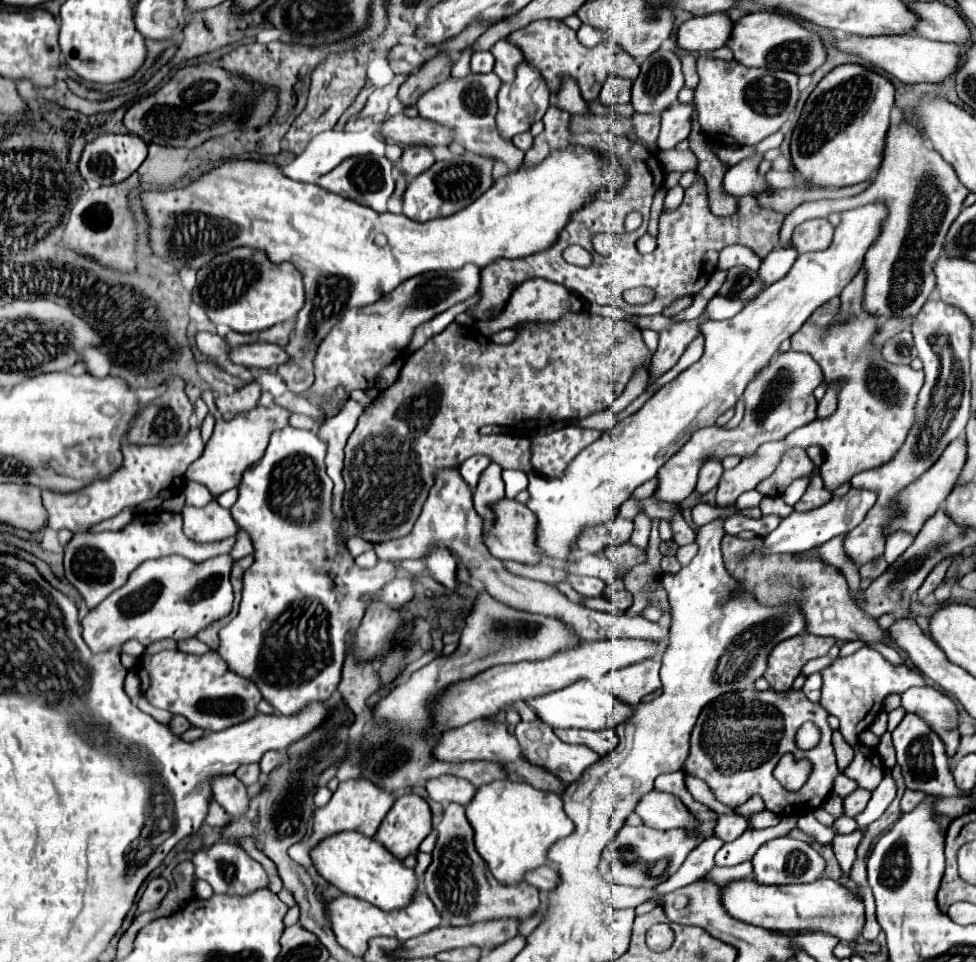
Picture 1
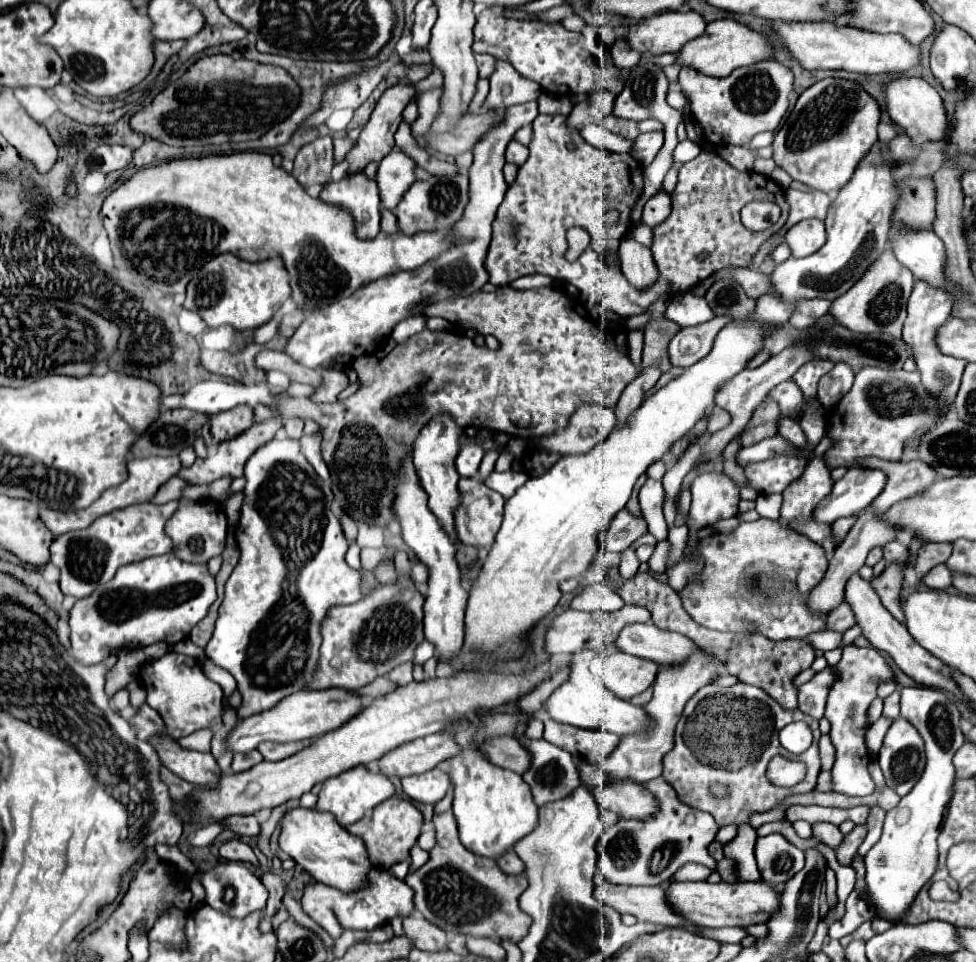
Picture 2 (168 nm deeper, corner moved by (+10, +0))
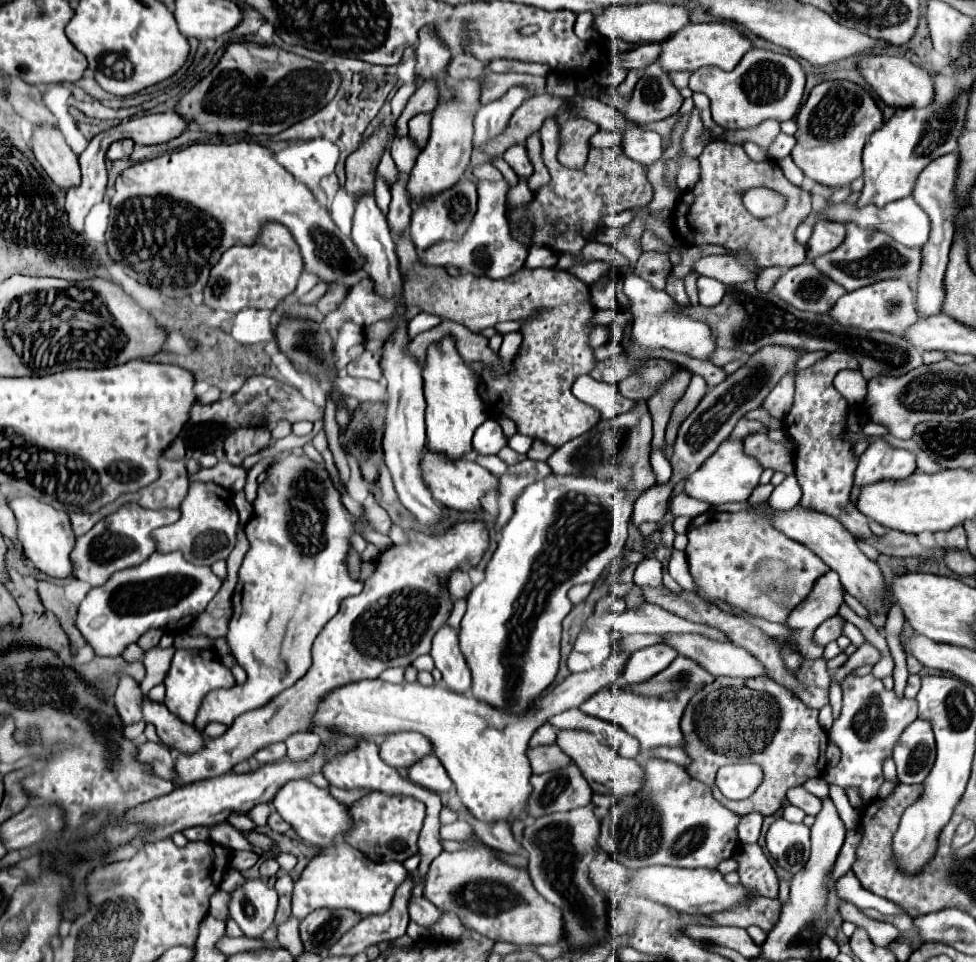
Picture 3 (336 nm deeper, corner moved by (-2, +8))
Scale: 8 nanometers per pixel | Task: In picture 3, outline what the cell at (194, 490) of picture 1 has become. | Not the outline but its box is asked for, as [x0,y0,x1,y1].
[72,503,180,587]

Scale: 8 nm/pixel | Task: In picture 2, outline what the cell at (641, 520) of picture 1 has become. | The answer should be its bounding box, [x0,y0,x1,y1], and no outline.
[620,547,640,577]

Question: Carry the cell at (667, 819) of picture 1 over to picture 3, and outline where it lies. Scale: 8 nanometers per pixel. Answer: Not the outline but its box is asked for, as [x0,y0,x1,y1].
[556,729,644,799]

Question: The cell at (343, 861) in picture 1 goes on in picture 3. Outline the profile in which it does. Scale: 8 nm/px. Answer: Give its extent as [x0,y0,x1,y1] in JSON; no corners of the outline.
[272,779,350,847]

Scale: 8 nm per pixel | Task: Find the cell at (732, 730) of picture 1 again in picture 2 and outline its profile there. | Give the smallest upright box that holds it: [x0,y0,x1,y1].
[662,683,820,827]

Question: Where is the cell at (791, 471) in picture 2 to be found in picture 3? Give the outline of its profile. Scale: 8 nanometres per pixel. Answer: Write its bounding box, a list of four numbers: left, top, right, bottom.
[744,433,796,475]

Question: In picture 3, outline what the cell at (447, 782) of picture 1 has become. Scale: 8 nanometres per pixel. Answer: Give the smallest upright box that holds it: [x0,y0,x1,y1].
[408,755,452,793]

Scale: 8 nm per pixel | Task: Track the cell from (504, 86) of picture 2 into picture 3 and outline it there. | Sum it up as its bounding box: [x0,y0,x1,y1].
[474,87,530,147]

